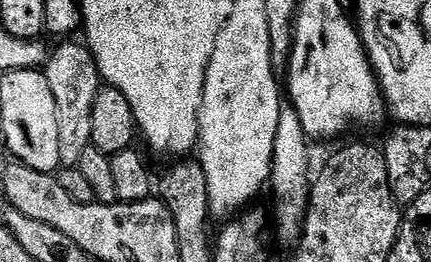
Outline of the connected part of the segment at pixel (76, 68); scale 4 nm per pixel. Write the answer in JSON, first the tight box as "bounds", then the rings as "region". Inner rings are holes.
{"bounds":[43,41,102,168],"region":[[[64,41],[56,52],[49,54],[43,73],[50,81],[54,105],[58,109],[58,157],[61,168],[79,168],[83,151],[91,144],[90,113],[94,113],[94,97],[98,97],[102,80],[96,59],[83,42]]]}

